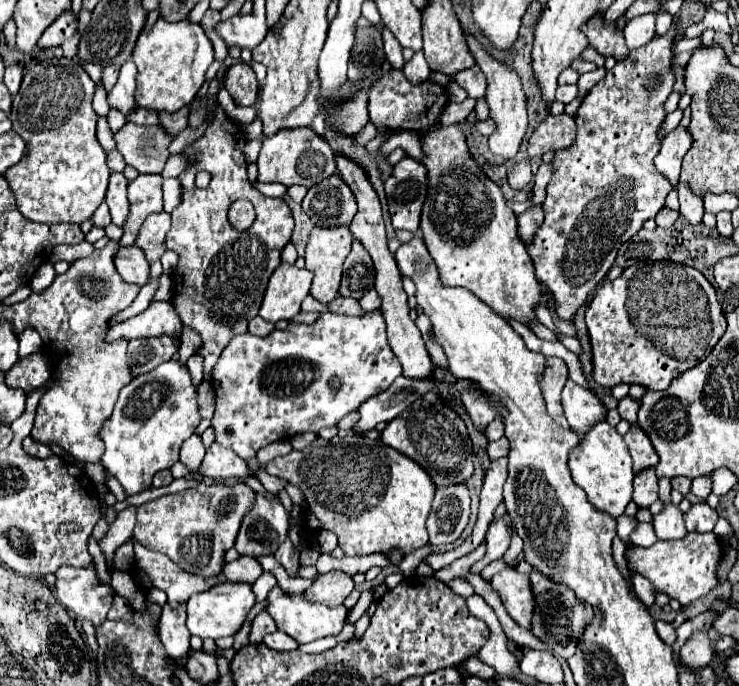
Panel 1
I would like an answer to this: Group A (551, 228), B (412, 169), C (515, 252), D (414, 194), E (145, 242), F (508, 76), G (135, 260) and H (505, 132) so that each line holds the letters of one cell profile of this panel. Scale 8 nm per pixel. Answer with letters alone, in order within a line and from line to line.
A
B D
C
E
F H
G

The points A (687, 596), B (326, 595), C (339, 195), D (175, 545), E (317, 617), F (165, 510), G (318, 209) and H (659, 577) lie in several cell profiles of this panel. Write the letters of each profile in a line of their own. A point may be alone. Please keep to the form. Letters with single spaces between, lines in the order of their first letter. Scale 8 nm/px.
A H
B
C G
D F
E

